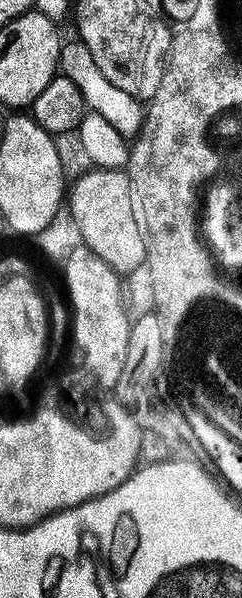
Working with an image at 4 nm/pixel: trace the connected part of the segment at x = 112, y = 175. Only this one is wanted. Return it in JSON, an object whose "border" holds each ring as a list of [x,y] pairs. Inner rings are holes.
{"border":[[[91,168],[72,181],[67,194],[67,211],[81,236],[82,245],[105,260],[116,273],[126,276],[146,263],[144,238],[133,215],[132,188],[124,169]]]}

